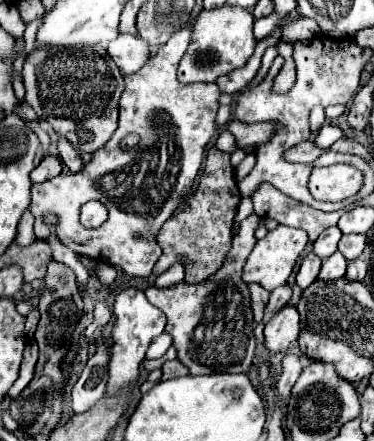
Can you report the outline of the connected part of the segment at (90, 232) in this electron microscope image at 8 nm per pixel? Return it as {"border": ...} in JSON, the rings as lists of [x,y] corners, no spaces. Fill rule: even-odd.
{"border":[[[191,24],[151,54],[141,70],[125,76],[125,90],[119,100],[119,128],[79,174],[55,176],[43,184],[33,184],[29,210],[35,216],[35,224],[41,224],[35,226],[39,240],[47,240],[49,226],[45,224],[45,216],[53,214],[59,220],[57,236],[75,254],[105,260],[129,276],[151,274],[161,256],[155,236],[191,190],[203,162],[205,146],[217,134],[221,96],[217,84],[181,86],[177,80],[177,66],[189,40]],[[127,134],[139,136],[139,144],[131,150],[121,148],[121,140]],[[89,200],[99,200],[108,207],[107,220],[97,228],[85,228],[79,222],[79,210]]]}

